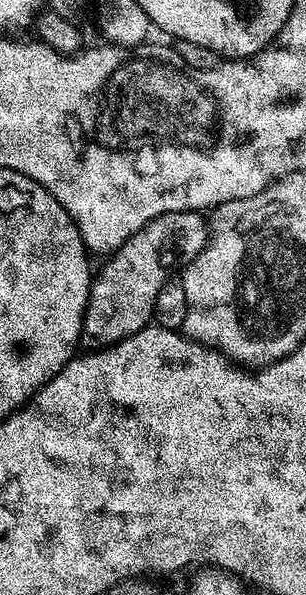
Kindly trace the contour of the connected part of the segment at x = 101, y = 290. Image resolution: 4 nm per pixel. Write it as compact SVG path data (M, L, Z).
M182 210L179 214L162 214L160 218L154 218L148 222L137 234L133 234L121 245L121 247L108 259L105 271L96 275L95 281L89 287L89 305L85 311L84 329L81 332L80 345L85 348L92 347L93 334L89 330L97 330L98 347L116 346L118 336L137 334L150 325L155 314L159 288L163 281L161 270L169 270L176 264L177 258L181 264L187 264L201 251L208 241L206 223L201 223L202 215L191 210Z

